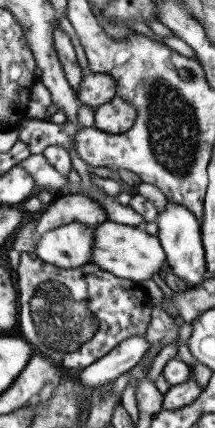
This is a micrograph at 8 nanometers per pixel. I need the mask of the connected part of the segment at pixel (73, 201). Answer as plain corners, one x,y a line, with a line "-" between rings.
60,194
50,202
50,205
36,220
34,226
34,246
42,233
64,225
64,223
84,223
98,225
106,219
104,210
90,197

